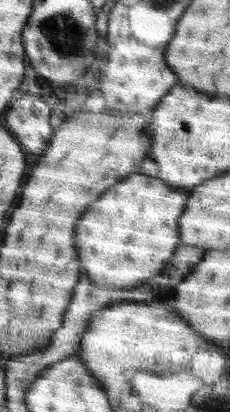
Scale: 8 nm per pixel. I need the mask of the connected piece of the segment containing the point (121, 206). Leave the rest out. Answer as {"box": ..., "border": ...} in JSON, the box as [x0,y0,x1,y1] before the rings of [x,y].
{"box":[77,171,191,289],"border":[[[135,171],[122,182],[103,193],[91,211],[83,215],[77,227],[79,255],[83,255],[83,273],[91,275],[93,283],[106,289],[137,286],[153,278],[169,265],[182,243],[179,224],[186,211],[191,190],[173,188],[161,179]]]}

